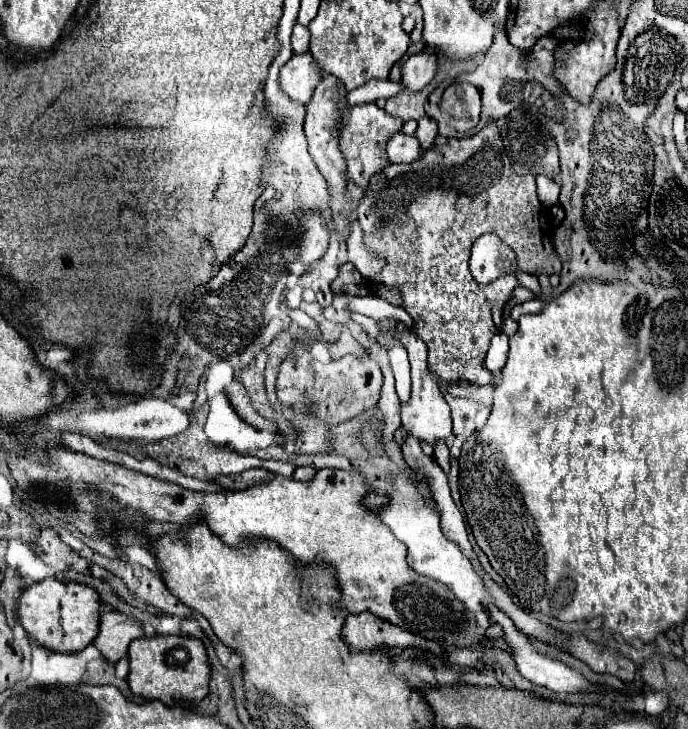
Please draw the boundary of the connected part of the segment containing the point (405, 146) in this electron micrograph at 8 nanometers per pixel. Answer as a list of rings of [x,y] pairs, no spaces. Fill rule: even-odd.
[[[396,132],[390,136],[384,148],[390,162],[412,162],[420,154],[420,142],[416,136],[406,136],[404,132]]]

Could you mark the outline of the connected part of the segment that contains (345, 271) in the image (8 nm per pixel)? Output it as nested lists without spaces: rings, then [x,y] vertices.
[[[342,264],[336,280],[332,282],[332,292],[338,296],[348,294],[350,296],[364,297],[370,294],[370,284],[359,272],[352,268],[352,264]]]

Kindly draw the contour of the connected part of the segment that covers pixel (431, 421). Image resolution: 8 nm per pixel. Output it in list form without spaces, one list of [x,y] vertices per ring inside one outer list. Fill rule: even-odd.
[[[390,322],[390,328],[392,328],[392,336],[404,344],[404,348],[408,350],[408,358],[410,358],[410,364],[412,364],[412,396],[410,396],[410,402],[408,404],[402,404],[402,426],[406,432],[410,432],[412,436],[420,438],[422,442],[430,444],[432,448],[436,446],[438,440],[444,440],[446,444],[450,442],[448,438],[452,436],[452,418],[450,418],[450,408],[444,400],[444,396],[440,394],[438,390],[438,382],[436,378],[428,372],[426,368],[426,344],[410,334],[402,322]]]

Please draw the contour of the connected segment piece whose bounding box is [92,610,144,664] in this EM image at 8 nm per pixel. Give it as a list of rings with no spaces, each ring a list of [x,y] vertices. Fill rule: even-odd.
[[[104,612],[100,616],[100,626],[98,626],[98,636],[92,642],[102,656],[106,658],[108,664],[116,664],[120,658],[126,656],[128,644],[132,638],[142,638],[142,628],[136,620],[128,618],[126,614],[120,612]]]

